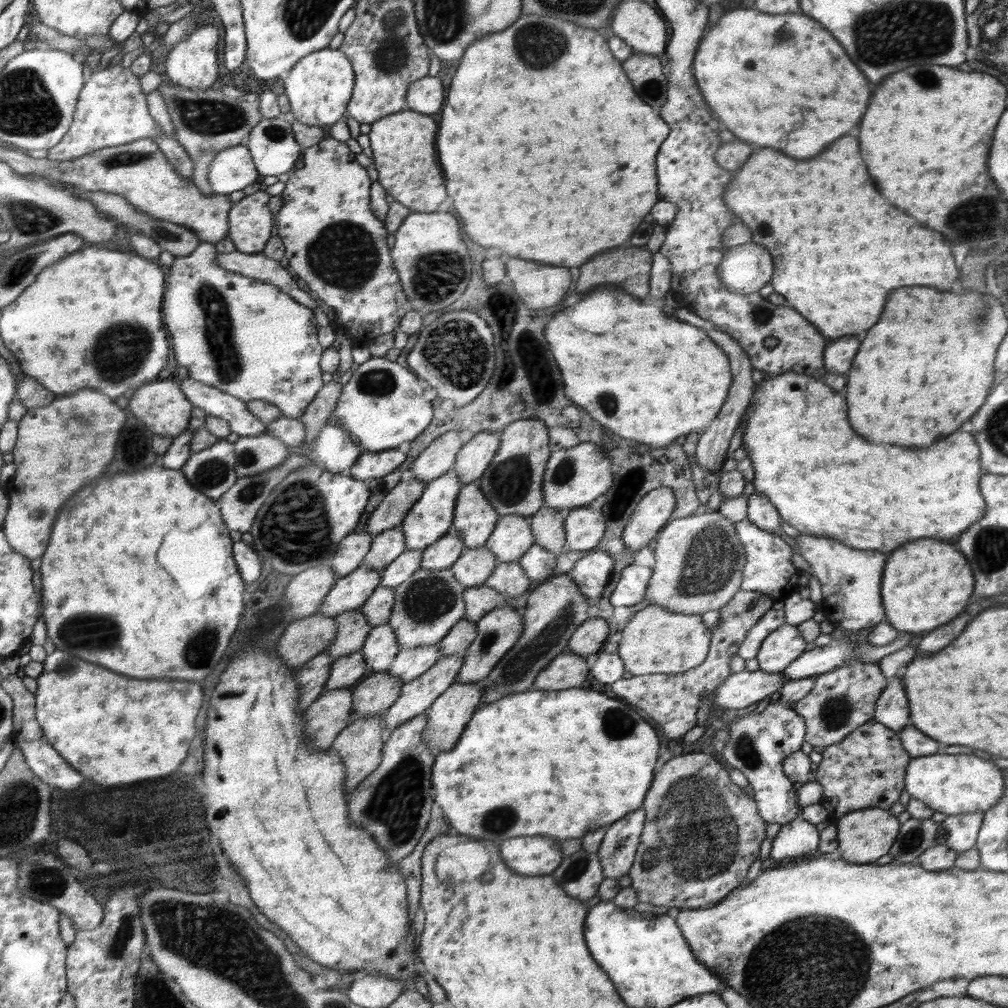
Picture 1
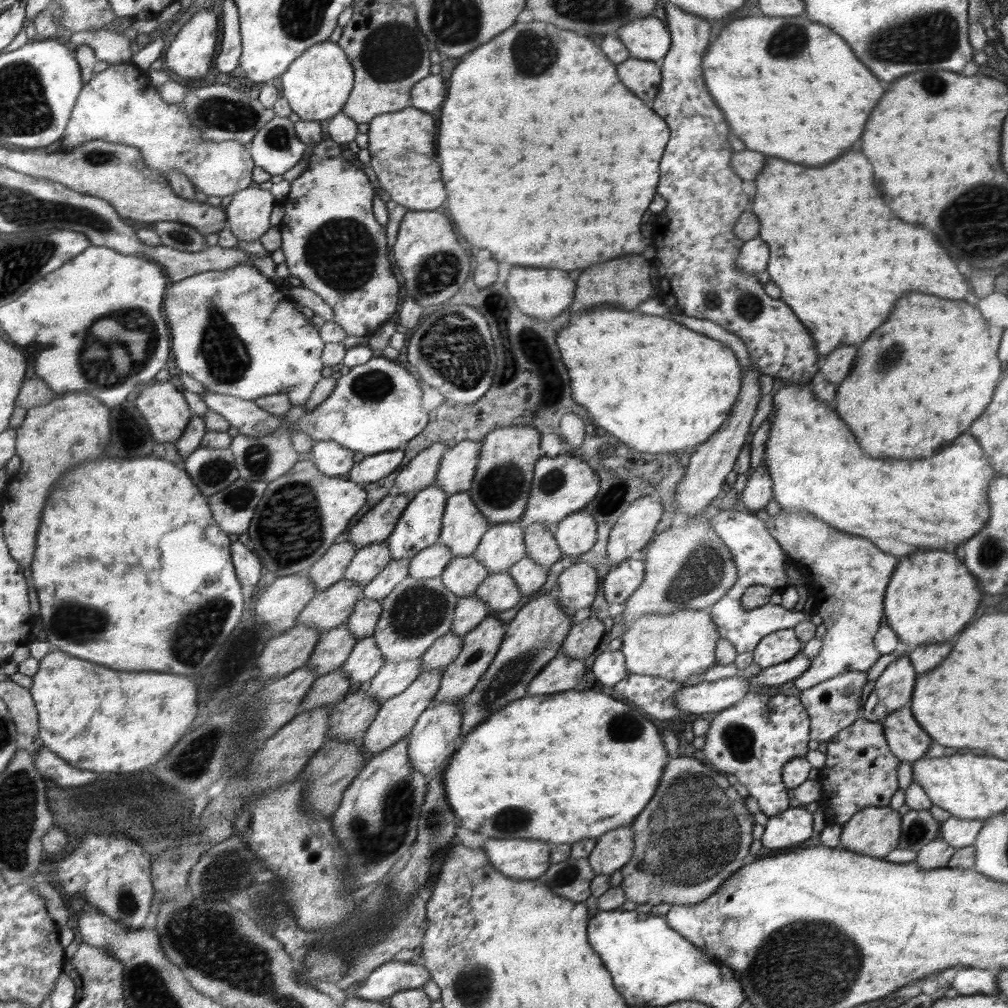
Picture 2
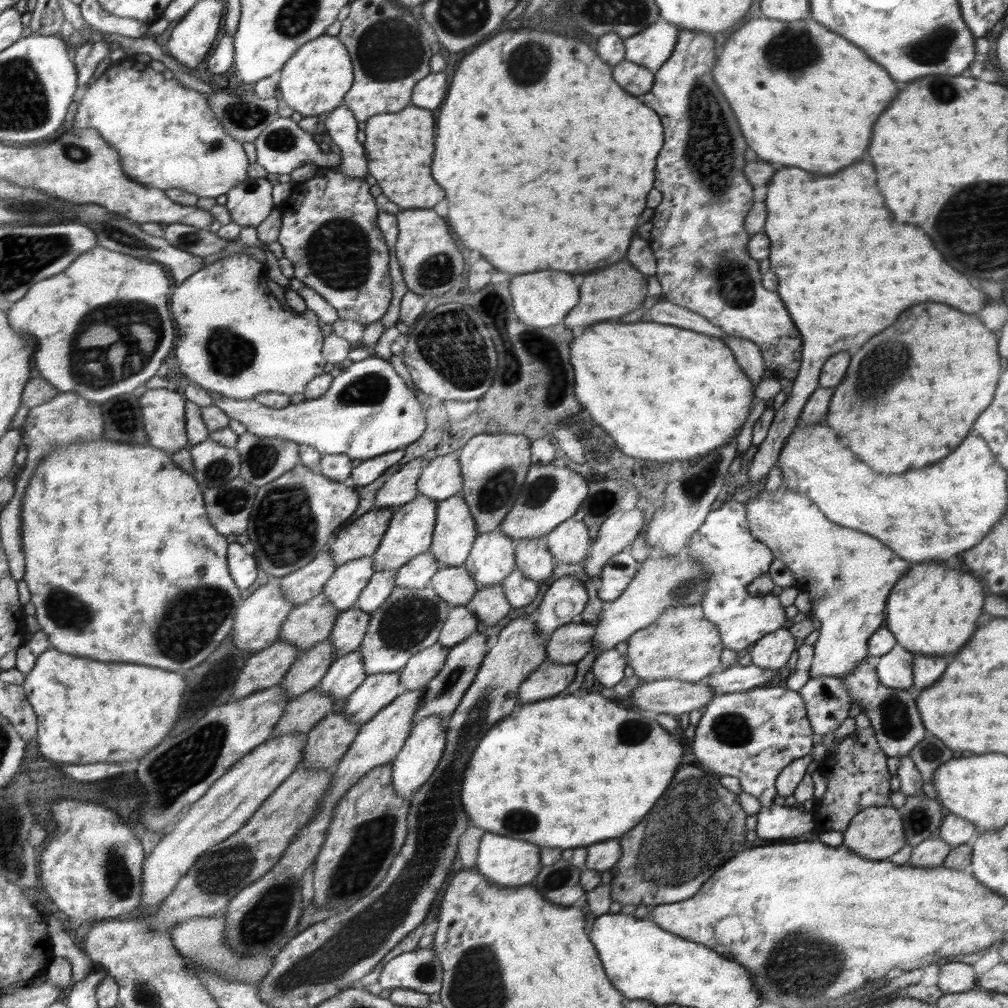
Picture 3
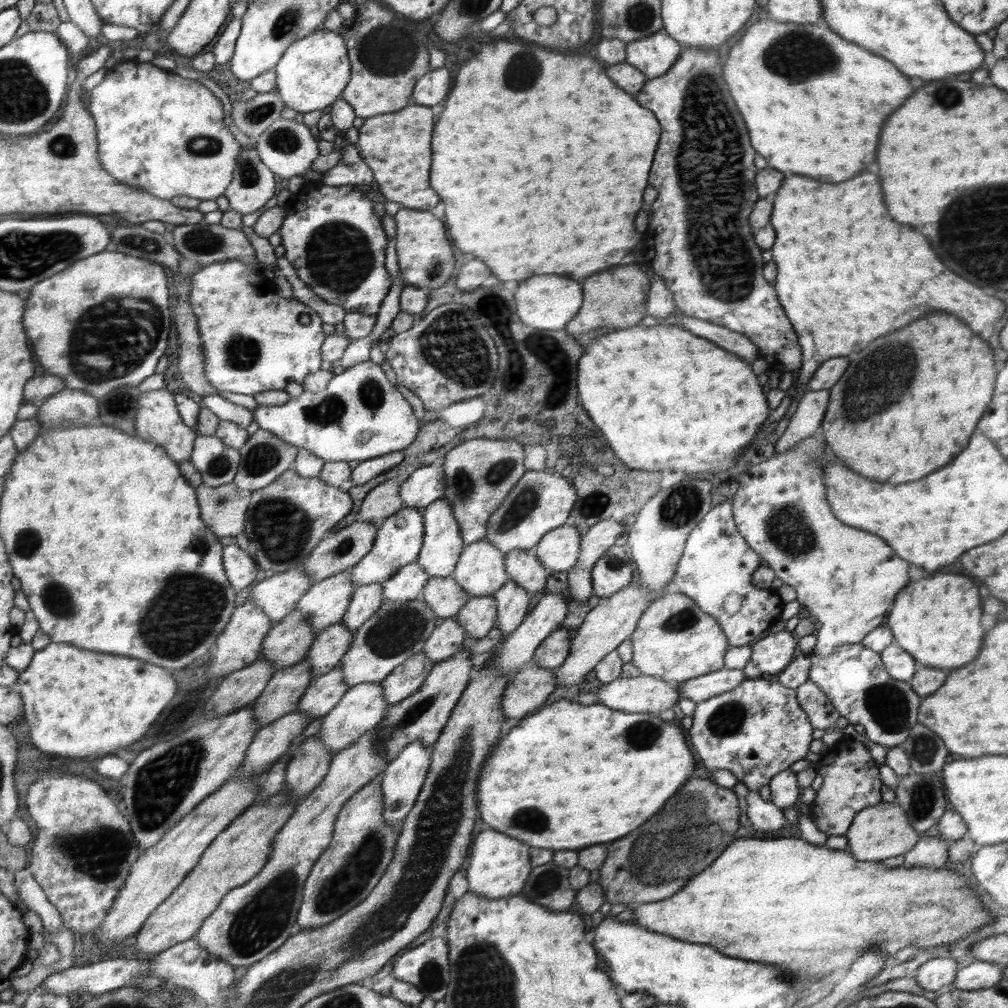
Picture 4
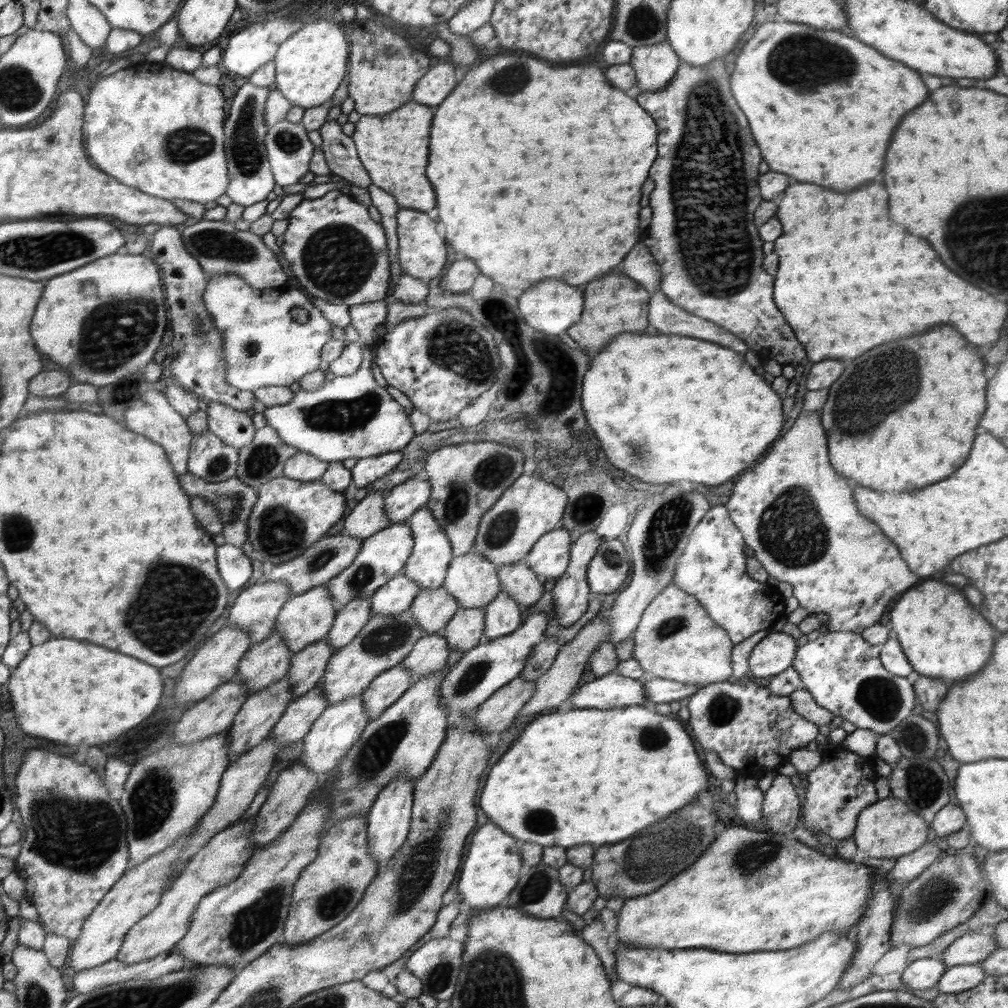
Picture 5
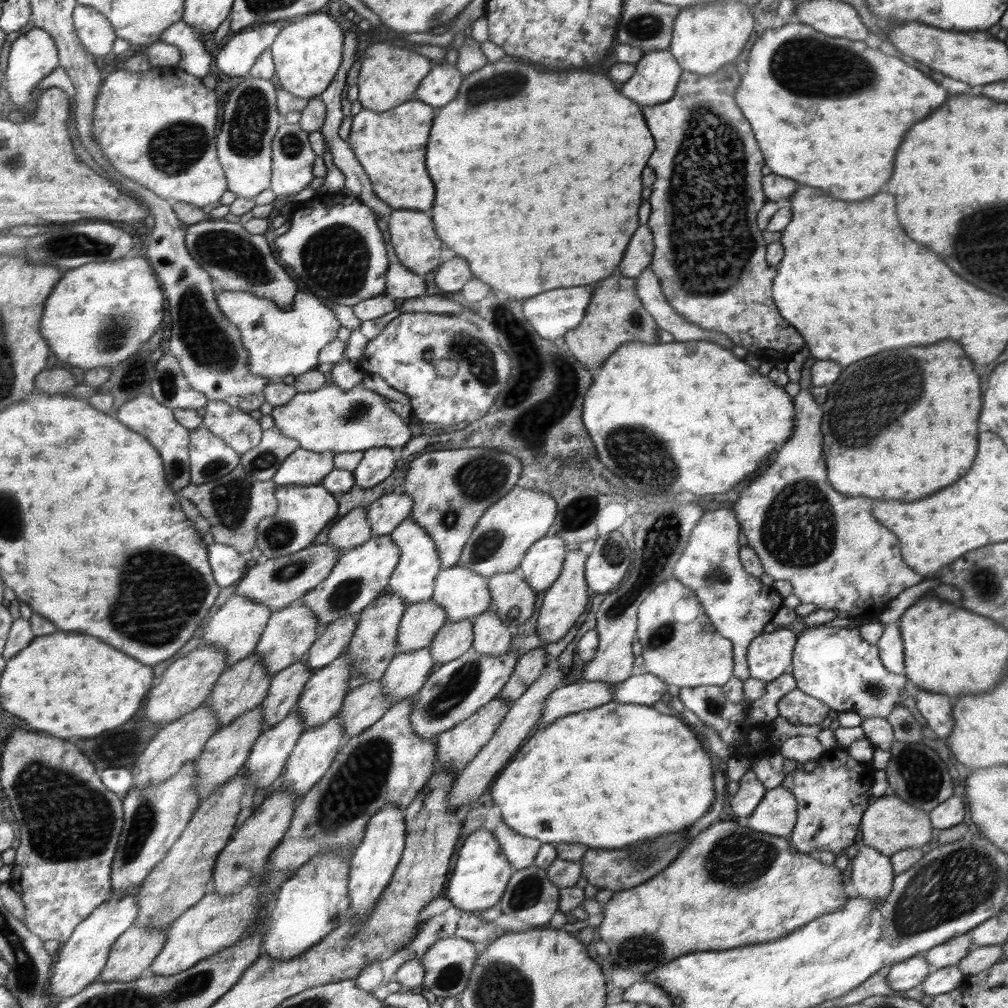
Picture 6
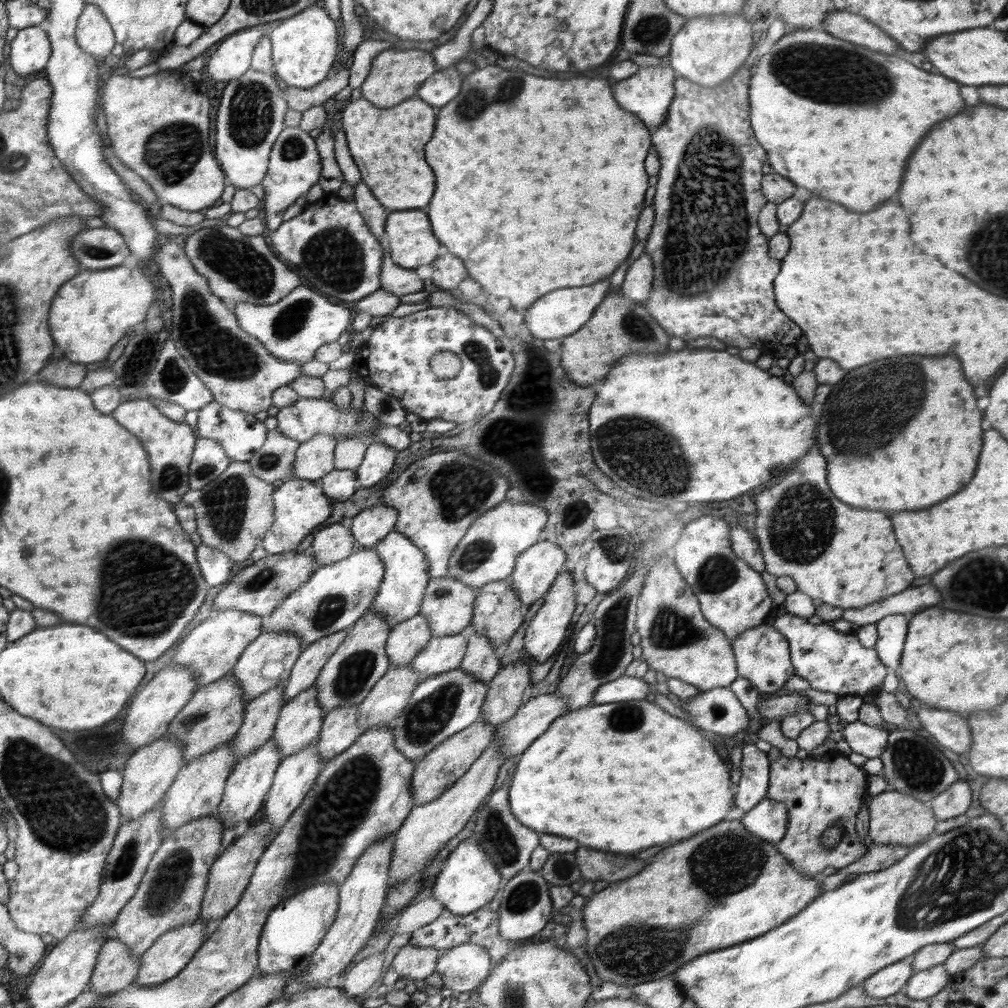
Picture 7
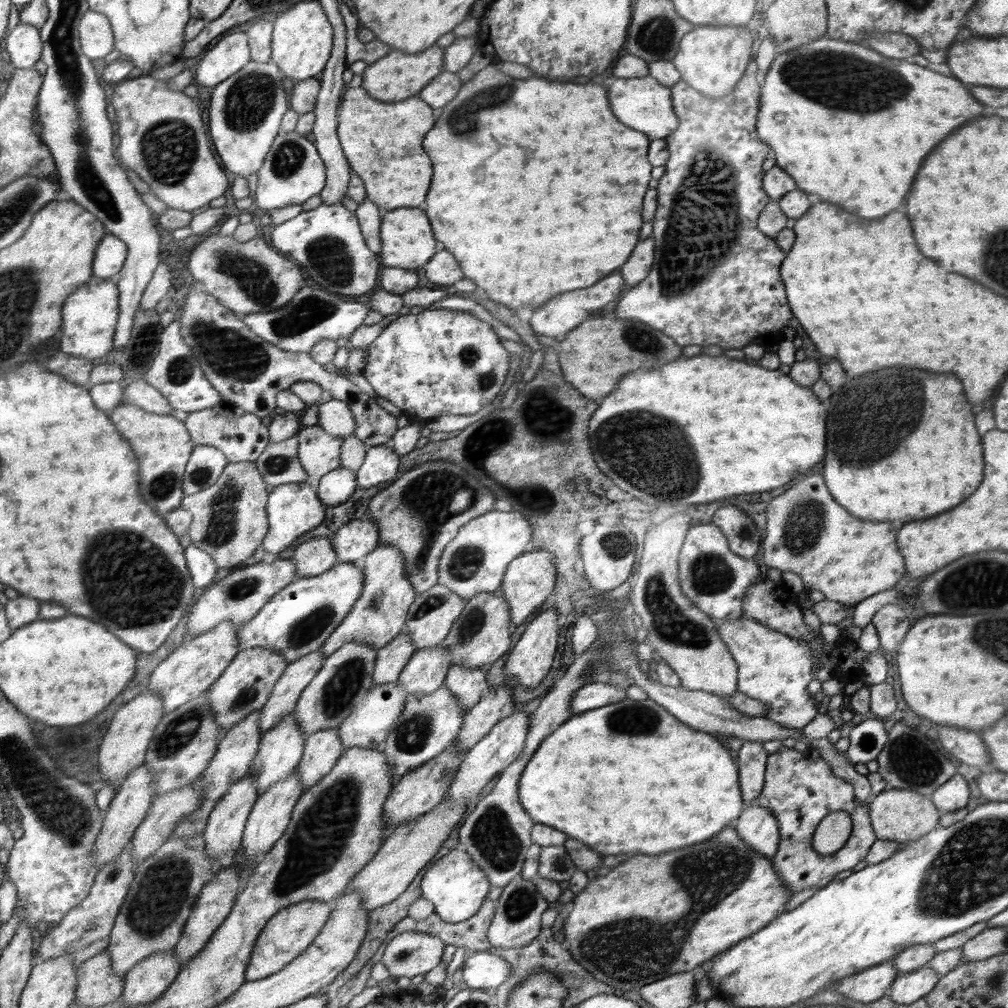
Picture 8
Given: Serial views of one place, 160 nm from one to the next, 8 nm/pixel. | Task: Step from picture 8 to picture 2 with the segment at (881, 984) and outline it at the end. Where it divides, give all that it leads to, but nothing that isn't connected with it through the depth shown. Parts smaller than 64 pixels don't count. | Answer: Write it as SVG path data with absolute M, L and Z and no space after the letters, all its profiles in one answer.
M960 967L950 985L950 994L960 995L990 995L999 994L997 976L989 969Z

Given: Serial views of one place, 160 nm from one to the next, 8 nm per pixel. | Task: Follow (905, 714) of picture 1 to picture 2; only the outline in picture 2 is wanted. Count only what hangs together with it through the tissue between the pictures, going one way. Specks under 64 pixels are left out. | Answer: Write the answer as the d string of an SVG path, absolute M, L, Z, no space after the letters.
M908 653L888 664L862 705L859 717L882 723L891 712L910 703L917 675Z

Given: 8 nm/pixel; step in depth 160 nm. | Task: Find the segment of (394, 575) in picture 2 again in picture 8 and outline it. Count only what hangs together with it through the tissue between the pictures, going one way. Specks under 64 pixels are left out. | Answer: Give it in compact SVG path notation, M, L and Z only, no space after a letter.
M320 649L291 662L278 679L268 702L261 708L261 734L278 724L295 709L299 696L323 665Z

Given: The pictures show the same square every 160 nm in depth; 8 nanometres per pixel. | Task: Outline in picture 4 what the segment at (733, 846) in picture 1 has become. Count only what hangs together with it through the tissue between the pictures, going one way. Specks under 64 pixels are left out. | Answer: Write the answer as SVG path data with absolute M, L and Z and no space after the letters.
M692 774L682 790L678 790L674 798L666 802L664 808L658 810L646 824L630 832L630 836L624 836L622 840L608 845L606 861L600 866L600 877L597 881L603 888L605 900L612 905L626 903L634 906L670 898L675 892L682 890L686 882L692 880L698 872L708 868L736 840L736 832L741 824L739 817L738 798L733 789L718 786L709 779L700 779L698 776L694 778Z

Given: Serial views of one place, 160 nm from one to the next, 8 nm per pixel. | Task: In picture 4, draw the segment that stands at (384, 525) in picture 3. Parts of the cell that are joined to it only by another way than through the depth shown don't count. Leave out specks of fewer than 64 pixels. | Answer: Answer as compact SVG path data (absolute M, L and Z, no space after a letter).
M353 521L346 528L330 533L330 536L327 536L326 540L318 543L310 553L310 556L298 567L302 567L303 571L307 572L313 578L314 582L320 582L329 576L351 569L360 563L372 550L376 538L377 525L374 523Z

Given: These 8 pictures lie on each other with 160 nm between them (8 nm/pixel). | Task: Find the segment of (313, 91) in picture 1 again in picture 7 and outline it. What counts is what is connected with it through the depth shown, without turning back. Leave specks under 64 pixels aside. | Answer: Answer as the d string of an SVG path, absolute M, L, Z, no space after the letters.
M317 5L286 18L270 33L272 68L289 87L312 88L321 83L333 70L338 54L338 32L329 12Z

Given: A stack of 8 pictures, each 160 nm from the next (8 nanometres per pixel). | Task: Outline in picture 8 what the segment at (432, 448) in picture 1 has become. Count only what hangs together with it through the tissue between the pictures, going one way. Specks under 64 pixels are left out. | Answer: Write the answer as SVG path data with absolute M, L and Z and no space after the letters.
M328 537L303 542L292 550L290 559L296 563L297 578L324 574L338 563L337 552L334 550L332 539Z

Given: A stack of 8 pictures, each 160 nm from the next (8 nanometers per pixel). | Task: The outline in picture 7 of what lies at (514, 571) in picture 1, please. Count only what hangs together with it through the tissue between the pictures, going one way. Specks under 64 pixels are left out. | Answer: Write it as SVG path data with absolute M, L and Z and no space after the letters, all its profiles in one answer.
M466 634L432 637L410 665L420 680L455 669L462 662L467 647Z

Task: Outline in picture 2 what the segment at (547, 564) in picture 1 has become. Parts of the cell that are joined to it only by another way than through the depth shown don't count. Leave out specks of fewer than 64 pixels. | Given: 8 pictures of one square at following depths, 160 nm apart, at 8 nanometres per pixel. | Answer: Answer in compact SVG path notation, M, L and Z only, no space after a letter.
M524 557L522 560L508 569L510 576L515 580L522 596L529 597L536 594L548 578L548 570L536 564L532 557Z

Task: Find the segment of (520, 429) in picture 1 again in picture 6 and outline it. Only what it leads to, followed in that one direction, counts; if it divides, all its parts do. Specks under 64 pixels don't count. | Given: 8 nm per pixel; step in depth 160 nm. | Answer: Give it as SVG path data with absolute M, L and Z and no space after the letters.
M490 448L430 452L412 462L400 490L413 498L410 517L433 537L444 570L460 563L461 552L476 523L487 508L514 488L520 470L518 458Z

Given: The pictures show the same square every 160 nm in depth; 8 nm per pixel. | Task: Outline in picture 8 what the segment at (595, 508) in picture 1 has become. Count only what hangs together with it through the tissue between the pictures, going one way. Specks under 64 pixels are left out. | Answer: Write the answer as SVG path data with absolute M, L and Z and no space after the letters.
M527 549L509 564L501 583L501 595L509 604L510 616L513 616L515 628L522 624L528 616L532 616L548 599L557 580L557 558L544 549Z

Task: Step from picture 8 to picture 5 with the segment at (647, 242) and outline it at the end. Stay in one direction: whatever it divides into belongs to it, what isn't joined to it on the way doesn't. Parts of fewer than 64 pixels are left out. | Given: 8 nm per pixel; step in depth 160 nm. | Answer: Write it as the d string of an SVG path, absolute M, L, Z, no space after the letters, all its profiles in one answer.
M657 288L649 300L649 313L647 315L650 325L656 327L664 334L682 334L682 336L702 338L709 342L732 348L734 352L746 354L748 348L742 339L717 326L712 321L704 320L682 310L659 288Z

